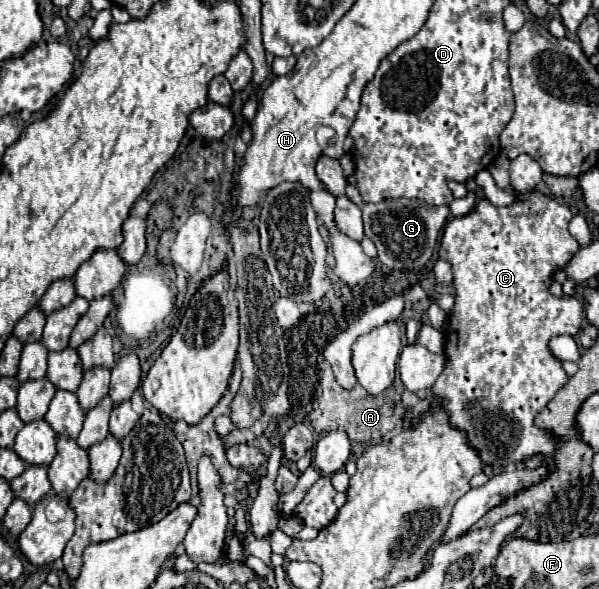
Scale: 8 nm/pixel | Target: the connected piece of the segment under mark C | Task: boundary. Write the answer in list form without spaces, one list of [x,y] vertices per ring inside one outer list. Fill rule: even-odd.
[[[533,189],[531,193],[523,195],[525,201],[519,201],[519,205],[511,205],[511,207],[493,207],[487,199],[479,201],[477,207],[463,215],[463,217],[455,217],[451,219],[447,225],[445,225],[445,231],[443,231],[443,239],[441,239],[441,245],[439,245],[439,257],[445,259],[447,263],[451,263],[453,267],[453,285],[455,285],[455,307],[447,319],[447,327],[445,327],[445,355],[447,355],[447,365],[437,381],[437,385],[433,387],[433,395],[441,399],[441,407],[445,407],[449,411],[449,417],[451,417],[451,425],[459,427],[459,429],[467,429],[467,435],[469,435],[469,441],[471,445],[475,445],[475,449],[479,449],[483,461],[487,465],[499,465],[499,467],[505,467],[507,463],[521,463],[525,457],[529,455],[535,455],[535,453],[553,453],[555,445],[557,445],[557,437],[543,431],[543,429],[537,429],[533,425],[533,419],[535,415],[553,399],[553,389],[561,389],[567,381],[567,373],[561,369],[561,363],[549,353],[547,349],[547,343],[551,337],[555,335],[563,335],[563,333],[569,333],[569,335],[577,335],[579,329],[581,329],[581,323],[583,323],[583,305],[577,297],[569,297],[569,299],[563,299],[563,297],[555,297],[549,293],[549,283],[551,283],[551,275],[553,271],[557,269],[563,269],[569,259],[579,251],[579,243],[575,237],[571,237],[571,233],[567,231],[567,225],[573,217],[573,213],[569,211],[569,207],[545,197],[541,191]],[[469,399],[477,399],[479,405],[475,405],[473,409],[465,409],[465,403]]]

